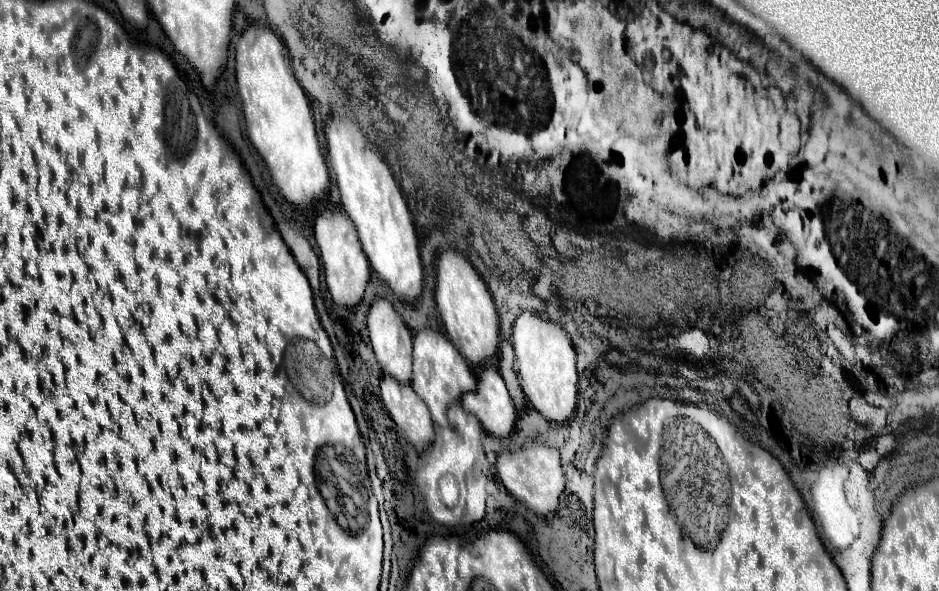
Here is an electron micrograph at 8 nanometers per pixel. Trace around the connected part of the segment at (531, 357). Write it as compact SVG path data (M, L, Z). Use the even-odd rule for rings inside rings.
M522 313L512 329L512 345L514 371L530 407L534 407L550 423L568 423L576 413L578 373L574 345L566 337L562 327L542 315Z

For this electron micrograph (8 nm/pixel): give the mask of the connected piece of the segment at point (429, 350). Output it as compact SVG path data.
M422 329L414 335L414 371L412 373L414 373L412 389L428 405L432 421L438 427L448 427L448 419L446 419L448 407L460 401L464 393L476 389L476 377L472 375L472 369L468 367L466 359L458 353L458 349L444 333L438 333L432 329Z

